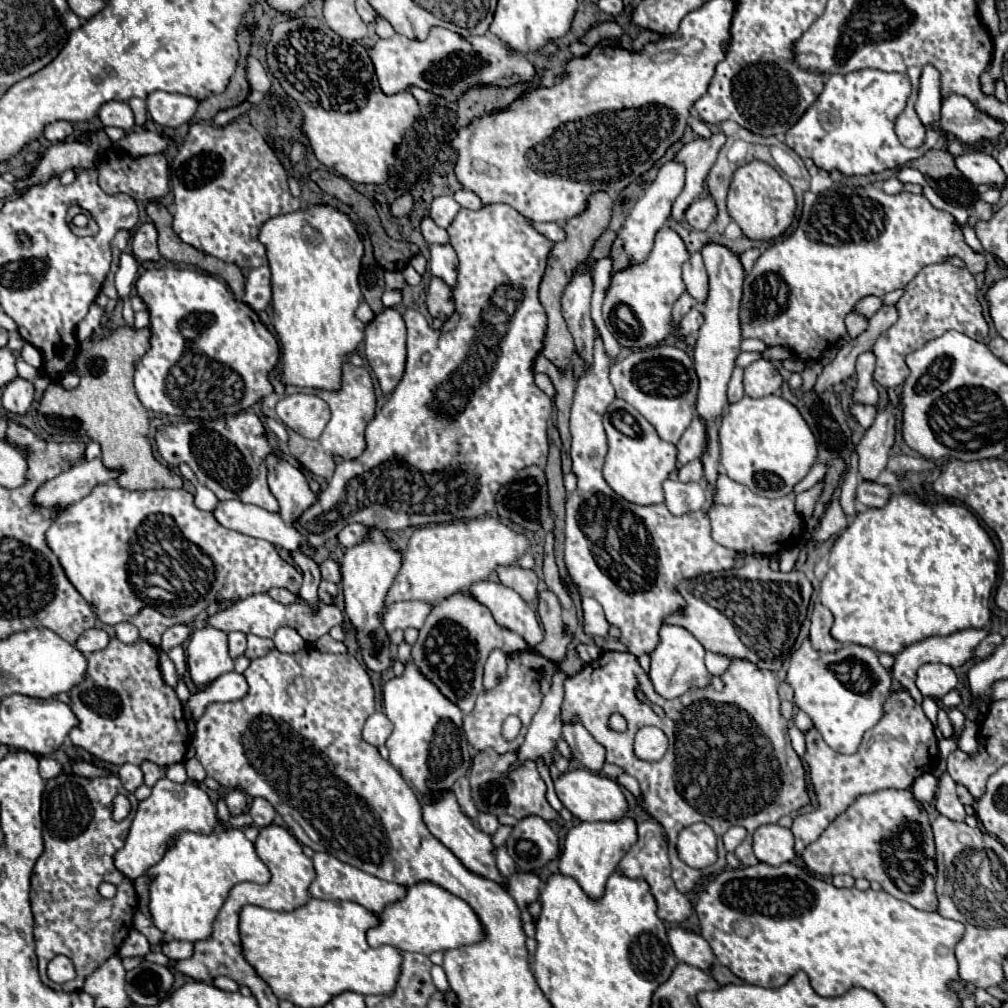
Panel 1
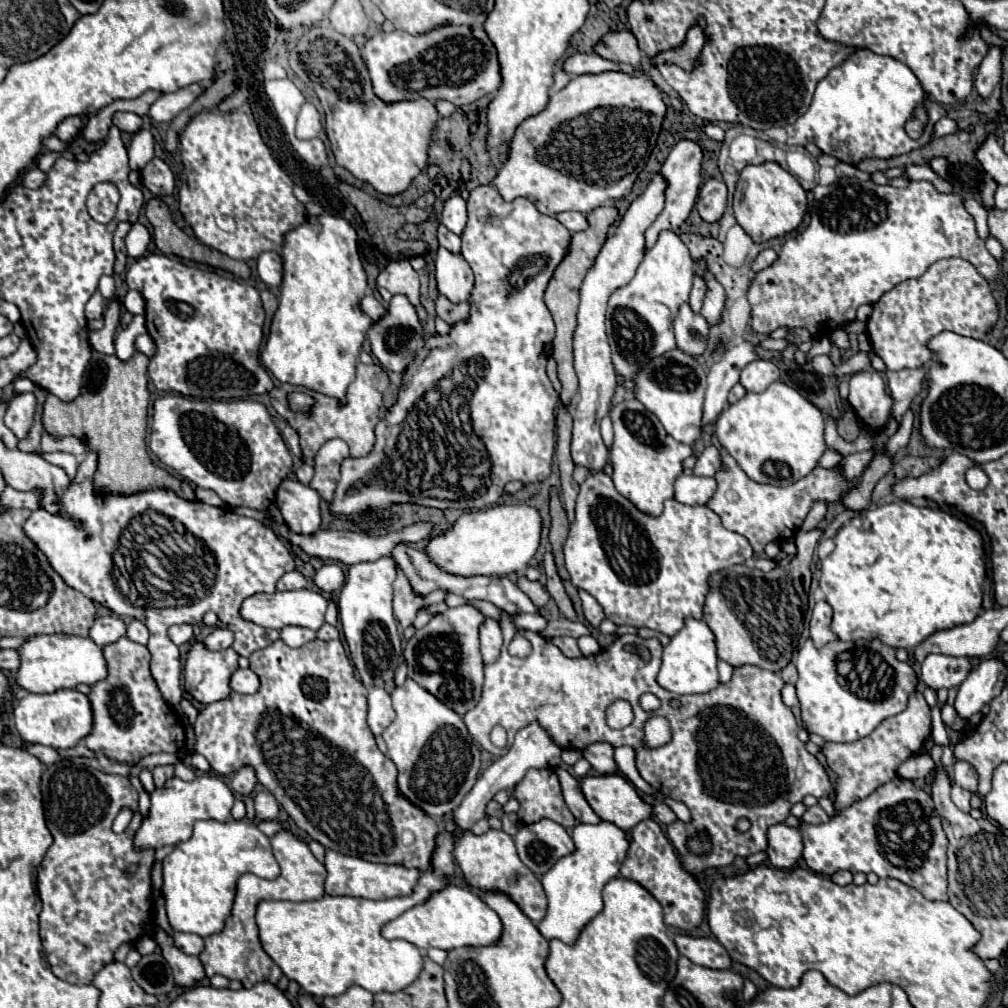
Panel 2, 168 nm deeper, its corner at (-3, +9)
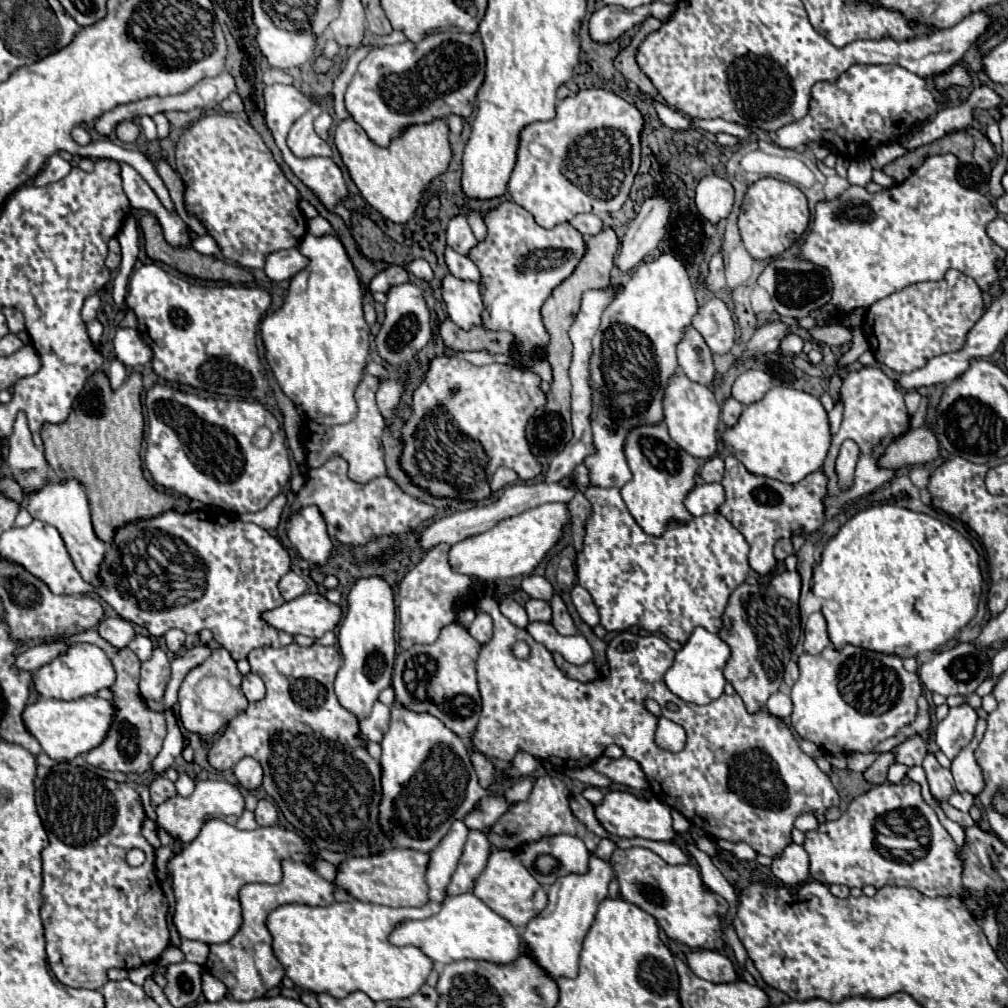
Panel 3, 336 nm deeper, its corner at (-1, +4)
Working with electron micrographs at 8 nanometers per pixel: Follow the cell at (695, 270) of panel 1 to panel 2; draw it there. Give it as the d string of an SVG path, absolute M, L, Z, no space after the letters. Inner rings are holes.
M704 261L698 267L700 267L700 273L708 279L708 293L706 293L706 299L704 299L700 313L708 321L708 325L718 325L722 321L722 311L724 311L724 305L726 305L726 291L714 279L714 275L706 269Z

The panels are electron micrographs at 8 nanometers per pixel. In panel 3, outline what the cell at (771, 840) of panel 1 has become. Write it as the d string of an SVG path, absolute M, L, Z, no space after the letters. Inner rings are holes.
M790 842L782 854L772 860L772 872L786 886L800 886L808 878L808 854L804 846Z

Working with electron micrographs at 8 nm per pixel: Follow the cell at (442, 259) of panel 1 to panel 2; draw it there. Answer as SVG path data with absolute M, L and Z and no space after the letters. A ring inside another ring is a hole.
M438 249L436 257L436 281L438 291L448 297L452 303L468 303L474 289L474 275L462 255L452 255Z

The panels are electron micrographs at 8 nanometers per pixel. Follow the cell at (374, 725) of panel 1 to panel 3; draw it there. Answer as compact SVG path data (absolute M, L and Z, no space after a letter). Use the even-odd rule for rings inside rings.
M376 702L370 716L360 722L360 730L366 740L380 742L388 730L388 724L390 724L390 708L382 702Z

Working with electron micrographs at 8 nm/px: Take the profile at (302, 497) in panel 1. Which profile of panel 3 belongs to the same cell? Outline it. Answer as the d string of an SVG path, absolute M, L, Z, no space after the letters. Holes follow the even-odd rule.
M314 506L302 508L302 512L294 512L288 526L288 538L300 552L300 556L308 562L326 564L332 550L332 540L326 532L326 524L322 514Z

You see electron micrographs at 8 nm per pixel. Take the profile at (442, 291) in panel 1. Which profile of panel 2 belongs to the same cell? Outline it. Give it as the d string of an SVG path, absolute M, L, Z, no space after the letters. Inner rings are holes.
M438 295L436 299L436 313L442 321L446 321L450 327L454 327L458 321L466 321L468 319L468 303L448 303L448 299L444 299L444 295Z

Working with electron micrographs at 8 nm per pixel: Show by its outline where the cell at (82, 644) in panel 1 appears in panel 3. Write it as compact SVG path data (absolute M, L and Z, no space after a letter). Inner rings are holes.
M106 618L98 624L98 634L108 642L112 644L114 648L124 648L128 646L128 642L134 638L134 628L128 620L124 618Z

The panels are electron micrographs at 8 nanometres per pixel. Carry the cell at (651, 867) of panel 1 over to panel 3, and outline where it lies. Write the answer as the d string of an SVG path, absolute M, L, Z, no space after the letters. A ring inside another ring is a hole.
M616 848L610 862L618 876L622 898L652 914L668 938L678 940L690 948L716 950L724 946L720 916L728 912L728 902L720 894L704 890L700 872L694 866L668 864L648 848Z

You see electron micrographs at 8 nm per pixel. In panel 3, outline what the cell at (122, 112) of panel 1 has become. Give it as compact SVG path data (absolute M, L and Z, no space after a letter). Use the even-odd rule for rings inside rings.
M120 122L120 124L116 126L116 136L118 136L122 142L136 142L138 134L140 134L140 128L138 128L138 124L134 124L134 122Z

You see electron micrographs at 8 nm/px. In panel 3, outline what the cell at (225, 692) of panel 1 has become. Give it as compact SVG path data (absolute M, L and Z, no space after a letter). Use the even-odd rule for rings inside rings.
M246 674L242 678L242 694L246 696L248 702L256 702L264 698L264 682L256 674Z

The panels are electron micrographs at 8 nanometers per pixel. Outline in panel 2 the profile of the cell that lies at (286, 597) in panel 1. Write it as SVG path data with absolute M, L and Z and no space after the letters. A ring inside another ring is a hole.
M290 571L278 581L278 591L290 591L290 589L304 589L306 579L300 571Z

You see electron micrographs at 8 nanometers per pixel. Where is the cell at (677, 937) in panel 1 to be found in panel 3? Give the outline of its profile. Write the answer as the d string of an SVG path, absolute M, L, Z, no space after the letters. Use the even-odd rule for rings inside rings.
M692 950L686 954L686 962L696 976L708 982L734 982L738 976L734 964L714 950Z

